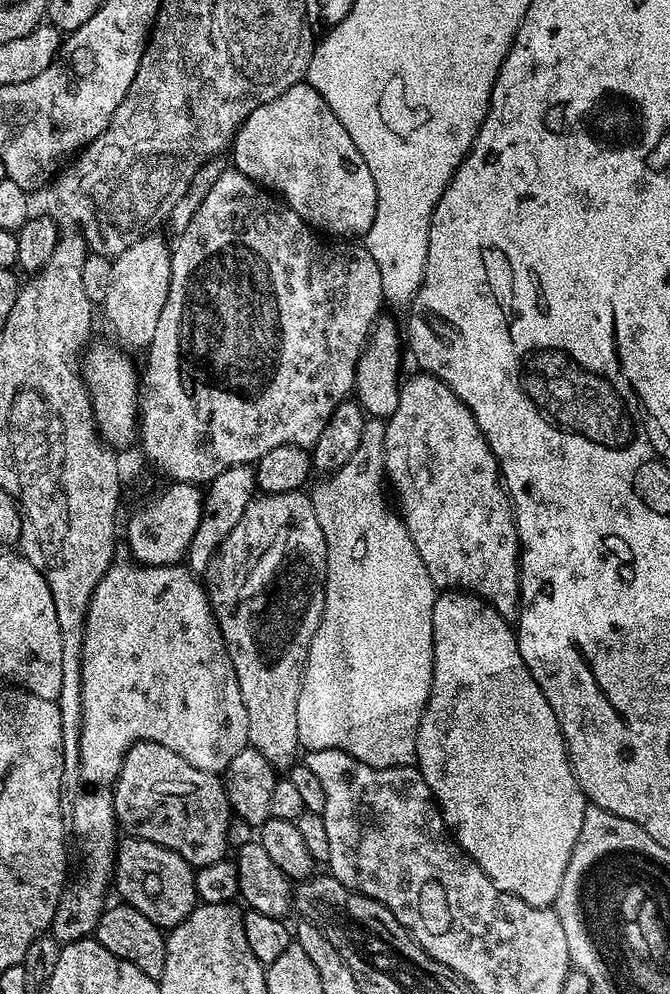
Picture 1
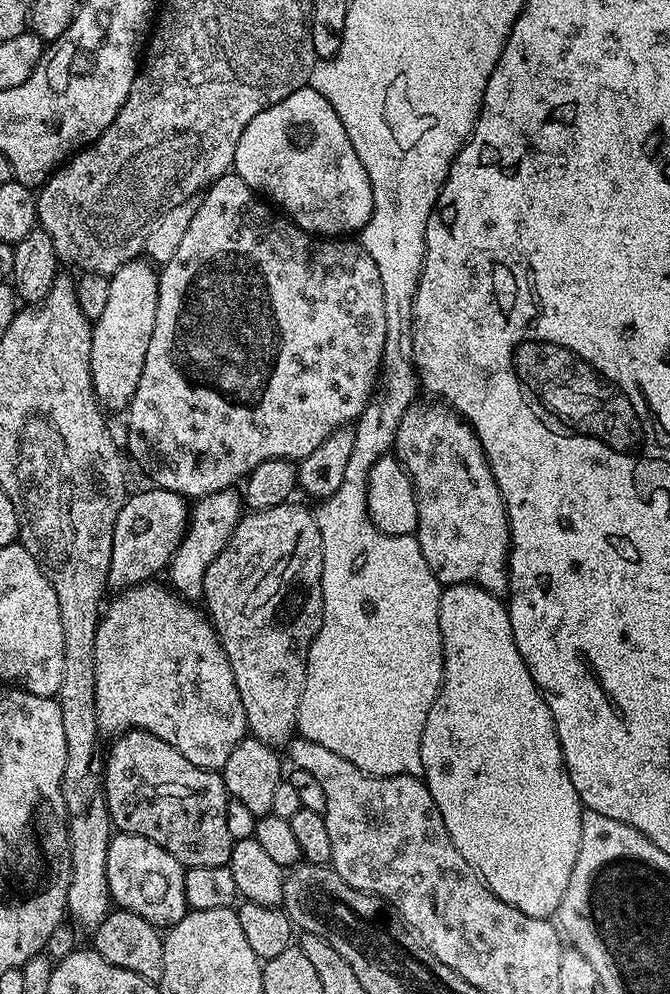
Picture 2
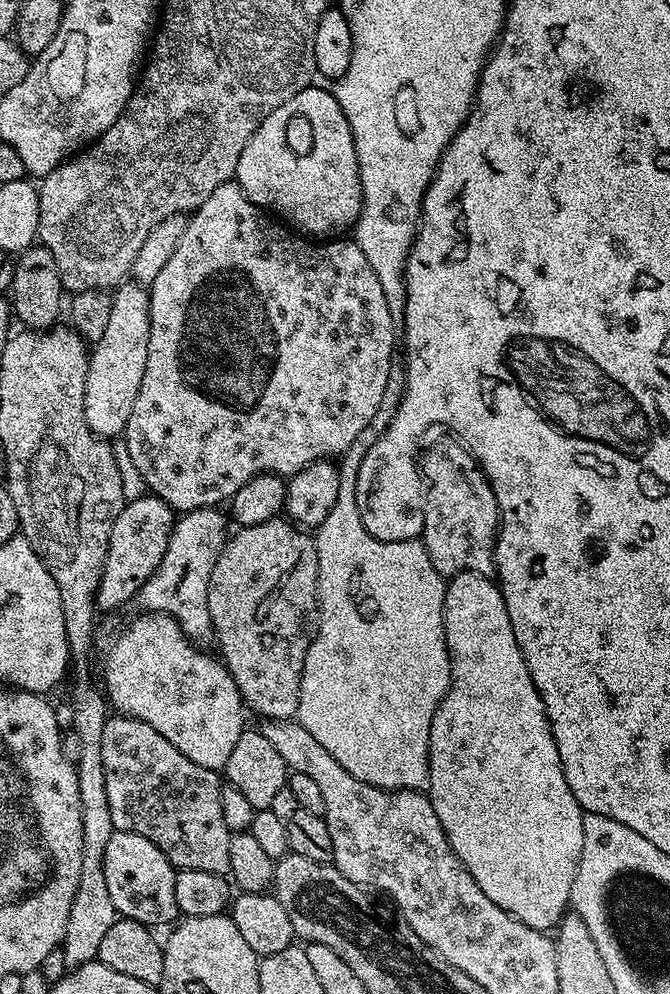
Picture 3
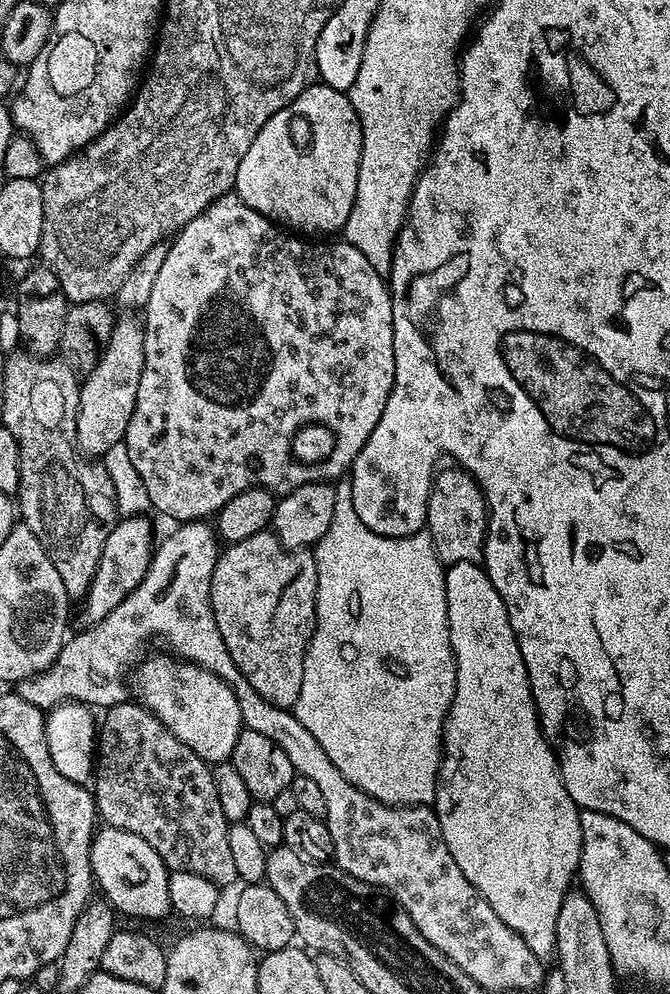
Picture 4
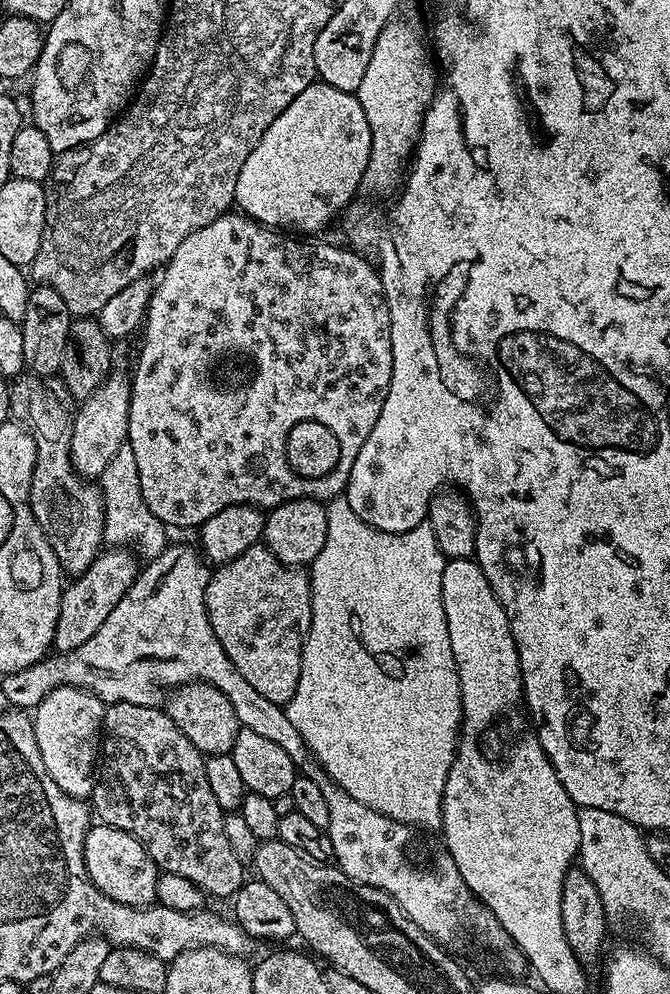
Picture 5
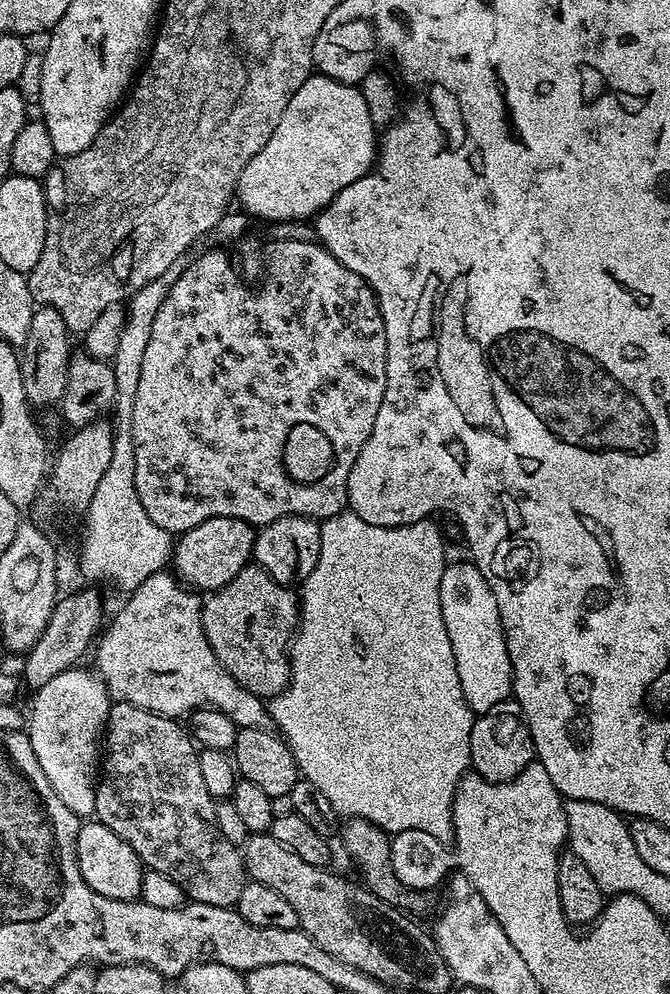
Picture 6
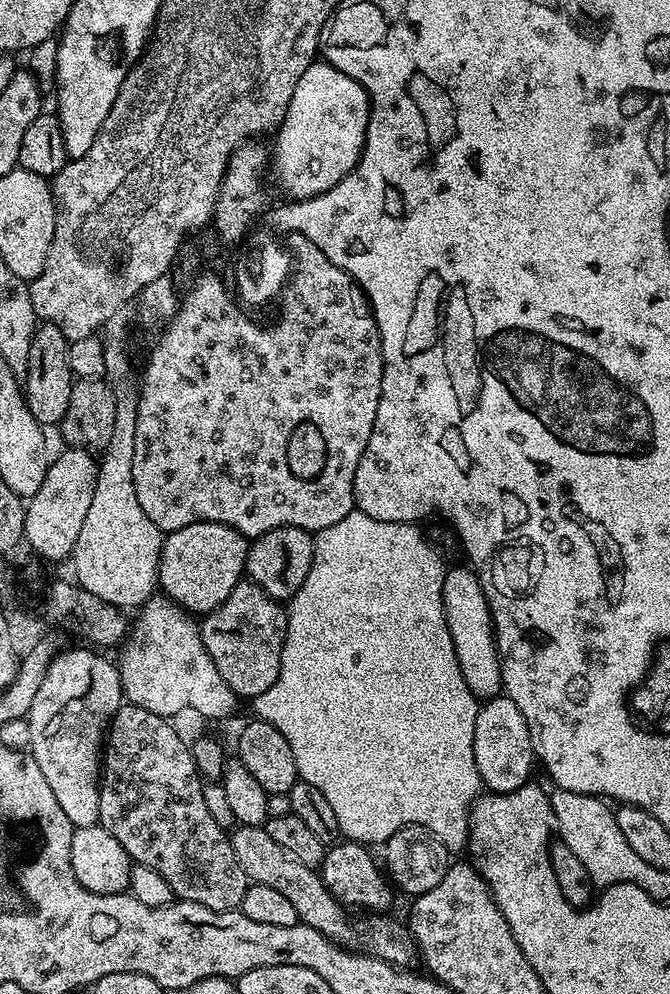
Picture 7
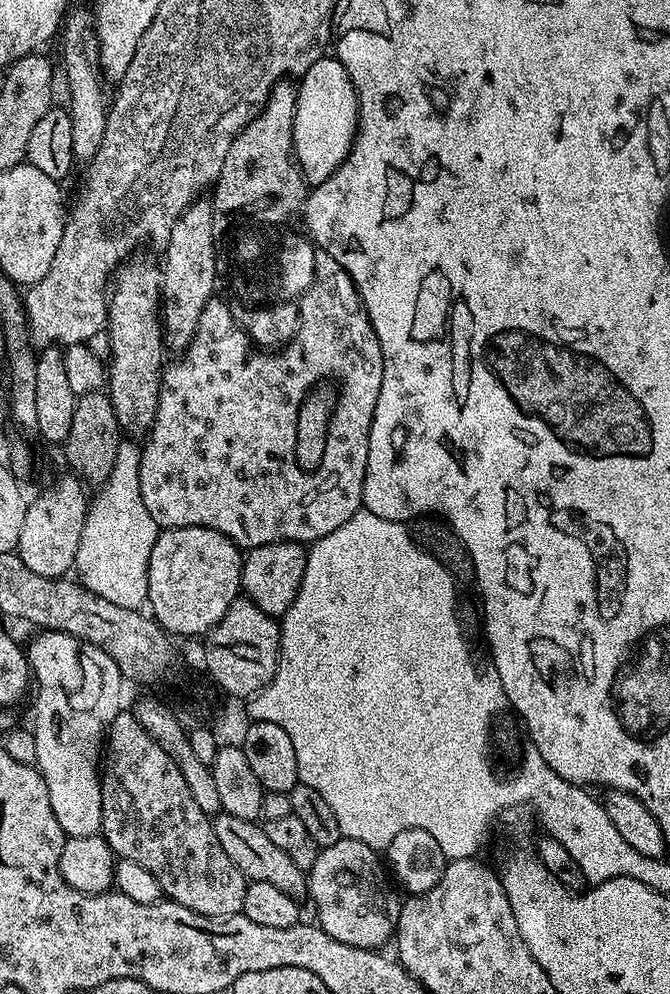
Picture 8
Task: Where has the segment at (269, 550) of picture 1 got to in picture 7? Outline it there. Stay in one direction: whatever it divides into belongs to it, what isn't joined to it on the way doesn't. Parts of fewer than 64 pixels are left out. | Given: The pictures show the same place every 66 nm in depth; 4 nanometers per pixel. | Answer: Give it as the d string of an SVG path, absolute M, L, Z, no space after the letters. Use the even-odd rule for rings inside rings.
M244 578L234 586L230 598L226 598L226 602L222 602L222 606L207 613L199 621L199 626L200 637L210 658L214 658L214 666L218 666L218 674L222 674L222 678L226 678L226 686L230 686L230 690L234 690L237 697L251 698L270 690L270 686L274 686L280 673L282 646L288 633L288 614L281 601L270 598L270 594L266 594L266 590L262 590L257 584Z

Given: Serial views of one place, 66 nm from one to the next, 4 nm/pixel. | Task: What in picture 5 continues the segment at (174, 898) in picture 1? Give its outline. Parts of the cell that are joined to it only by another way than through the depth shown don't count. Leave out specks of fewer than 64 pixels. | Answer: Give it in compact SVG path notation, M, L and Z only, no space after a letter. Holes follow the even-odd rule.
M97 823L89 827L84 839L84 865L92 885L114 902L122 902L131 908L146 908L156 898L156 863L146 850L128 832Z

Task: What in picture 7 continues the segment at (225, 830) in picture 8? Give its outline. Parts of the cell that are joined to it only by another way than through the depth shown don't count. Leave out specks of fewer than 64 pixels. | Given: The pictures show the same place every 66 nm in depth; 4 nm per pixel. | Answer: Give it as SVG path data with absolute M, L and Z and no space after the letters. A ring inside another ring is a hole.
M236 826L231 829L230 839L234 846L234 858L238 858L238 866L247 874L249 881L262 886L274 886L274 890L286 894L286 898L298 910L298 918L301 924L318 930L326 938L330 938L335 944L343 944L346 948L363 950L370 956L377 956L379 960L385 960L387 964L408 966L418 956L418 949L412 933L408 931L407 923L391 920L388 914L360 914L355 920L349 909L330 894L330 890L324 884L323 875L317 869L310 866L302 866L294 854L286 854L270 834L266 834L264 827Z

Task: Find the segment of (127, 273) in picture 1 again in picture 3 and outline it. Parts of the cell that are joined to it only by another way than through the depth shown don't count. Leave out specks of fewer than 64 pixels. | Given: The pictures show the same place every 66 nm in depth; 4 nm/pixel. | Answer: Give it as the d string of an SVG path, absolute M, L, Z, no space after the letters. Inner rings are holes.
M124 282L112 292L110 323L106 334L90 348L84 413L86 426L101 438L116 438L130 422L130 410L142 387L142 374L146 374L146 354L150 354L150 302L149 289L135 282Z

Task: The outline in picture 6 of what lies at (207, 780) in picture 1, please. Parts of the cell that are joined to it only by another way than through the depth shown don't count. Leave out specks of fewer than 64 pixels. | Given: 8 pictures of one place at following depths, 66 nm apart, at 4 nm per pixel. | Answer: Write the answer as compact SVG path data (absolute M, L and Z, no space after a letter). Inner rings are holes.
M115 701L111 705L107 729L103 734L102 767L99 769L98 783L96 785L96 810L94 816L99 823L105 824L110 830L114 830L114 834L118 834L118 838L130 842L134 854L138 854L140 863L144 865L145 869L158 874L166 874L166 878L173 880L183 890L185 897L189 901L197 904L218 906L219 908L231 908L238 902L238 894L242 894L246 883L244 858L241 849L237 845L231 844L222 834L222 830L218 830L216 825L217 801L212 799L210 790L206 790L206 785L198 766L197 745L194 743L193 737L185 729L184 733L176 724L179 723L175 719L159 716L150 710L142 710L141 707L131 706L130 703Z

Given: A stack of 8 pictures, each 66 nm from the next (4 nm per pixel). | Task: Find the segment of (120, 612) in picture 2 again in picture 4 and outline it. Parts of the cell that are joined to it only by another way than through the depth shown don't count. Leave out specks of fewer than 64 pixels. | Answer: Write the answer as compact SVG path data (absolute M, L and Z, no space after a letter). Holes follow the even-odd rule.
M171 654L163 655L139 661L134 672L134 692L140 695L139 703L149 708L170 734L190 746L205 764L215 766L231 761L234 742L238 742L242 727L234 690L225 680L197 664L189 664Z

